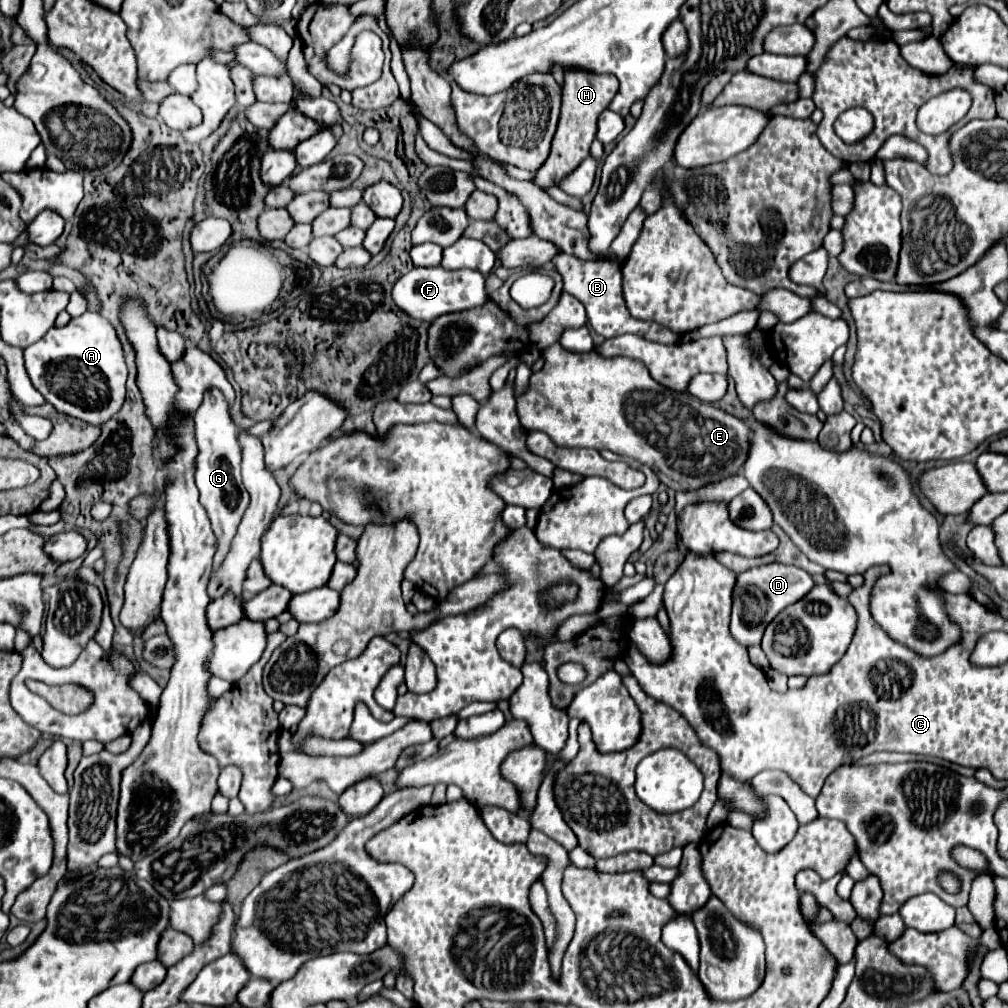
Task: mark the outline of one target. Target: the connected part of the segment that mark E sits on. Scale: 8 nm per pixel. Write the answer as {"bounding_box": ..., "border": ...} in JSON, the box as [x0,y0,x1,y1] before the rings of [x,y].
{"bounding_box":[517,343,749,491],"border":[[[559,343],[541,353],[545,359],[543,369],[531,373],[527,391],[517,397],[517,417],[525,429],[547,433],[555,445],[593,447],[599,451],[609,449],[639,463],[647,463],[655,469],[661,483],[675,491],[697,489],[705,483],[735,475],[743,467],[749,447],[749,425],[687,393],[677,393],[655,383],[641,361],[629,357],[603,357],[597,351],[573,353]]]}

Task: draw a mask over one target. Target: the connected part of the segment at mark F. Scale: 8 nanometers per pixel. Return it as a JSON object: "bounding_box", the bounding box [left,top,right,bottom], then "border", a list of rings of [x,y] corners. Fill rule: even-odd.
{"bounding_box":[393,267,487,317],"border":[[[413,267],[393,287],[393,301],[411,317],[441,317],[481,307],[487,301],[485,277],[473,269],[449,271],[443,267]]]}

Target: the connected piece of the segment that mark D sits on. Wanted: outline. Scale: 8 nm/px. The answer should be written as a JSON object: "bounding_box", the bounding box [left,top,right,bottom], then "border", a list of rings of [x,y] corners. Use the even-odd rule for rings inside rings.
{"bounding_box":[731,563,813,643],"border":[[[769,563],[751,567],[737,575],[735,587],[733,587],[733,611],[731,611],[731,633],[733,637],[743,643],[753,643],[753,639],[759,639],[763,629],[773,621],[777,613],[781,613],[791,603],[797,603],[801,597],[805,597],[811,587],[813,579],[807,571],[795,567],[795,565],[783,565],[783,563]]]}

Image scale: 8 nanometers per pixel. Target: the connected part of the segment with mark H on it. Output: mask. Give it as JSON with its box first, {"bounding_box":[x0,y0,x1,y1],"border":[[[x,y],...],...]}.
{"bounding_box":[533,71,619,189],"border":[[[587,71],[565,73],[561,117],[559,117],[557,133],[553,137],[551,153],[549,153],[547,161],[535,173],[533,181],[537,187],[547,189],[551,185],[559,185],[561,179],[567,177],[573,169],[577,169],[579,163],[589,155],[589,147],[597,133],[597,117],[601,111],[607,109],[607,105],[615,97],[617,89],[619,89],[619,81],[615,75],[593,75]]]}

